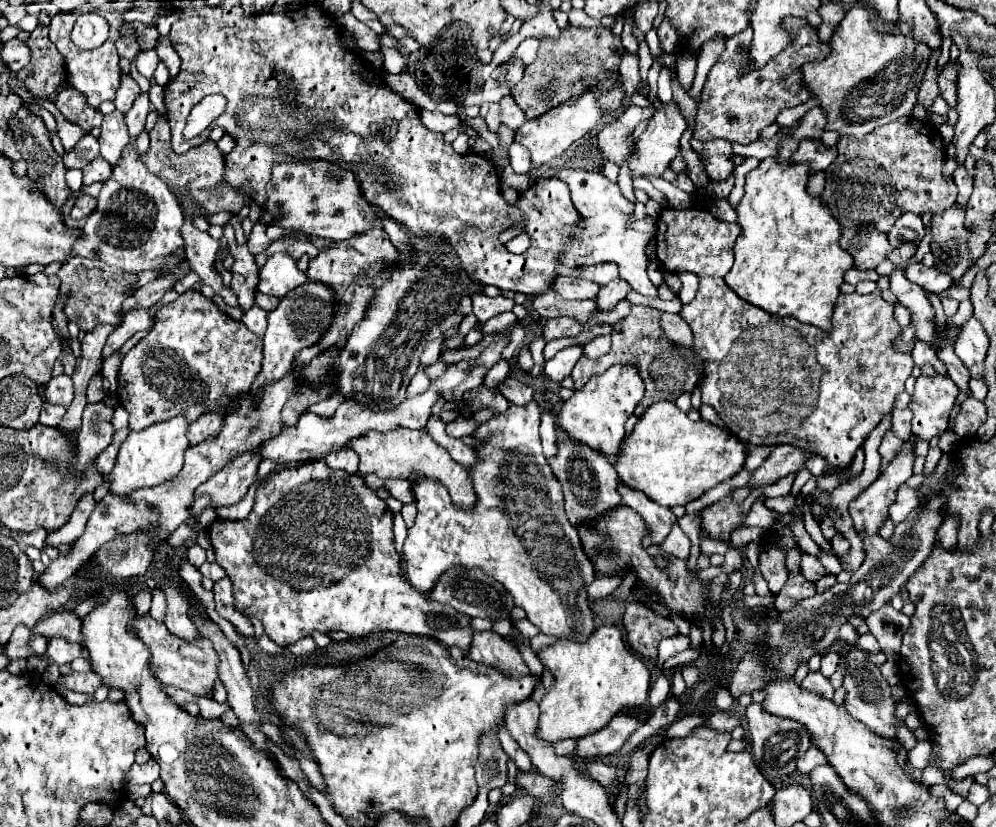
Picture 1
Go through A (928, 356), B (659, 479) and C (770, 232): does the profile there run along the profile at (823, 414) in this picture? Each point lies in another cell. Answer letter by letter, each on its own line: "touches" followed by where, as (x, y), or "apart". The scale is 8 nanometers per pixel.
A: touches (912, 359)
B: touches (737, 436)
C: touches (764, 309)

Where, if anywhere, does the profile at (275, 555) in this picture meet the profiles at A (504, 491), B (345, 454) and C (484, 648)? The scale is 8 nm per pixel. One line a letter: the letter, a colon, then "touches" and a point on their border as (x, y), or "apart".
A: touches (411, 583)
B: touches (338, 469)
C: touches (471, 643)

